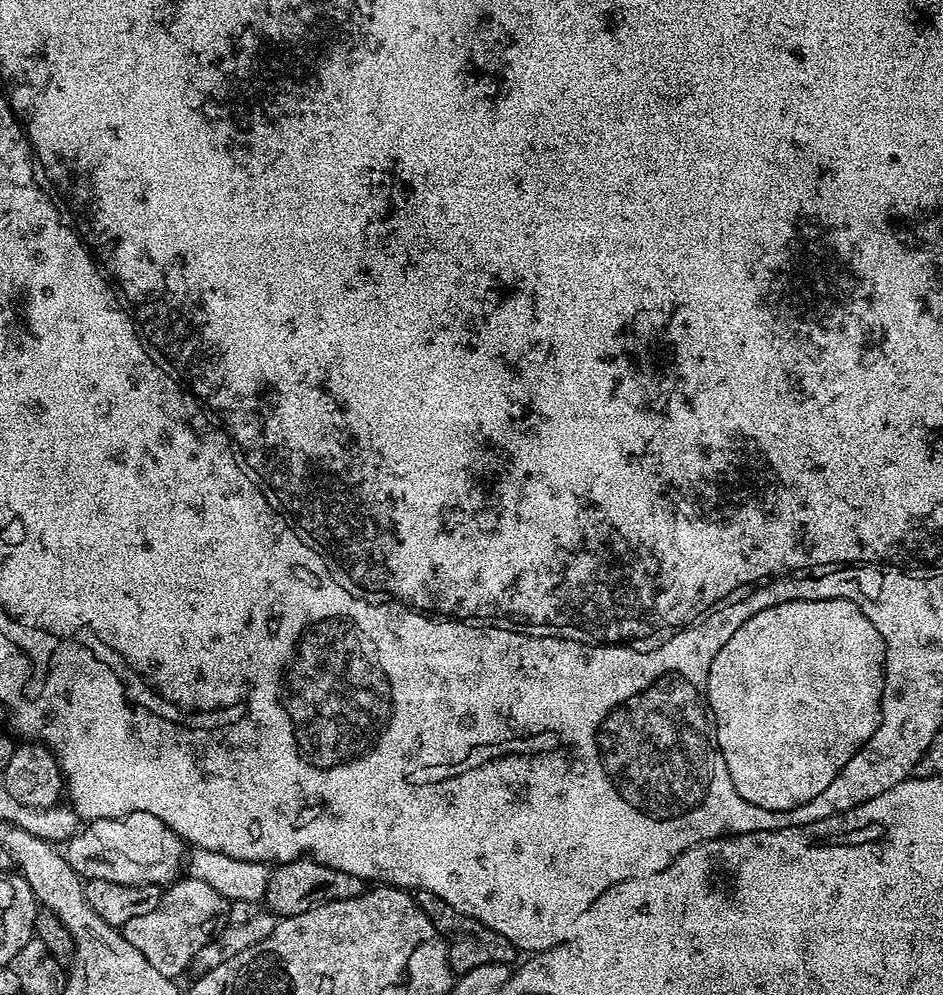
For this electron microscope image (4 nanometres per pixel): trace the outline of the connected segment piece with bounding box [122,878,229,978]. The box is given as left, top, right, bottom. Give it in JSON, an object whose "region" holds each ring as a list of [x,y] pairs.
{"region":[[[180,878],[171,886],[163,889],[158,906],[138,918],[130,918],[130,922],[122,925],[126,942],[158,970],[158,974],[166,974],[180,978],[192,966],[192,959],[202,950],[202,946],[210,943],[213,936],[225,927],[228,919],[229,901],[225,900],[214,886],[206,886],[206,882],[191,878]]]}

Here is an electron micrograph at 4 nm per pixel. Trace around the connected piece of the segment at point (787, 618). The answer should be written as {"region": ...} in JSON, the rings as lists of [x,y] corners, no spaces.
{"region":[[[791,600],[778,606],[770,606],[766,610],[758,610],[751,616],[718,650],[714,662],[710,662],[710,674],[706,678],[708,705],[716,723],[716,737],[722,758],[726,758],[726,770],[730,770],[730,782],[734,782],[734,790],[746,798],[746,802],[754,802],[754,806],[762,806],[762,810],[790,810],[794,806],[802,806],[810,802],[810,798],[822,794],[834,778],[854,758],[854,754],[878,730],[880,725],[880,703],[884,697],[884,639],[878,630],[874,630],[874,622],[862,614],[862,610],[849,600]]]}

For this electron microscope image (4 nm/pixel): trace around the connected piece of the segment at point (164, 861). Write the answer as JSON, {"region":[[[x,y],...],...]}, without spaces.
{"region":[[[128,812],[126,816],[113,820],[85,823],[67,841],[63,853],[73,870],[85,882],[105,880],[130,886],[168,886],[181,875],[182,861],[186,856],[184,848],[186,849],[185,841],[181,840],[177,832],[170,830],[170,826],[162,822],[162,818],[154,818],[154,814],[149,812]]]}

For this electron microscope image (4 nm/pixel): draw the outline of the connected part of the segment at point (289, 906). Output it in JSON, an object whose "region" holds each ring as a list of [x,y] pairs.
{"region":[[[311,858],[291,860],[285,864],[275,865],[269,871],[268,885],[263,903],[267,911],[276,913],[277,917],[302,914],[319,904],[338,902],[346,898],[358,898],[366,890],[366,881],[354,874],[346,874],[346,870],[334,870],[334,866],[326,866]]]}

